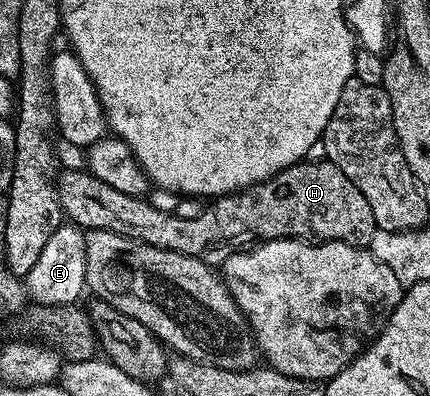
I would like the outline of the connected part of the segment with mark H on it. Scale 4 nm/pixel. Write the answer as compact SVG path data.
M302 160L286 170L278 172L274 178L266 182L257 182L233 194L220 195L208 203L206 210L193 214L188 218L185 214L168 214L148 202L148 197L137 197L119 192L116 188L97 179L88 169L65 170L56 179L57 195L61 201L61 213L70 223L81 227L83 231L105 229L119 236L133 238L137 242L153 245L159 249L169 249L171 252L182 253L183 256L197 257L206 265L220 267L233 254L252 247L255 240L270 242L276 238L296 238L298 240L316 240L317 242L346 242L352 246L368 247L375 236L377 225L375 216L371 216L371 204L367 204L363 192L335 168L328 160L309 162Z

